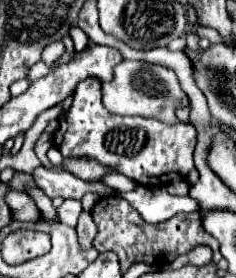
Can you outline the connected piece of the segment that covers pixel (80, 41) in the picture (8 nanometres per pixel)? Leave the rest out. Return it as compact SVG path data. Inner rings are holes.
M72 25L72 27L70 27L70 35L72 35L72 39L74 39L74 49L76 49L76 51L84 51L86 45L88 45L88 35L86 35L78 25Z

